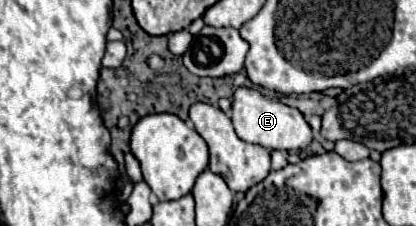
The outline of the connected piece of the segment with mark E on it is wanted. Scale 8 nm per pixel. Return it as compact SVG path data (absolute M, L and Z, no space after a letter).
M238 87L234 91L232 101L232 123L238 133L238 137L246 143L258 143L266 149L280 149L280 151L300 151L310 145L312 141L312 129L304 121L302 113L298 109L286 107L284 103L276 99L266 99L260 91Z

